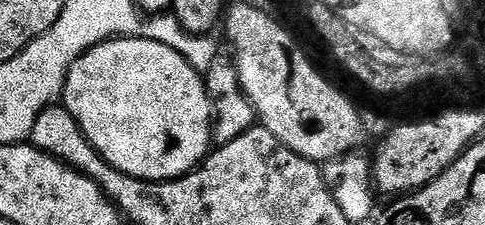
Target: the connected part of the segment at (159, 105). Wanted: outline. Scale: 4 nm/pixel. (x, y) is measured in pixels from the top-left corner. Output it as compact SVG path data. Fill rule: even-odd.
M120 37L92 47L72 63L60 101L109 165L141 181L175 181L198 168L212 149L210 125L214 112L203 74L195 71L184 55L164 47L164 43Z

